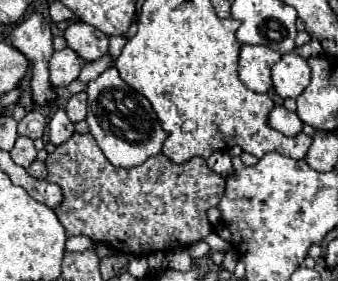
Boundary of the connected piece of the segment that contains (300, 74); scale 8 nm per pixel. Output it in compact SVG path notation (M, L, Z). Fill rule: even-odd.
M291 51L291 53L285 53L271 67L271 79L273 79L275 91L283 99L285 97L297 99L311 81L311 69L309 69L307 59L303 59L295 51Z

